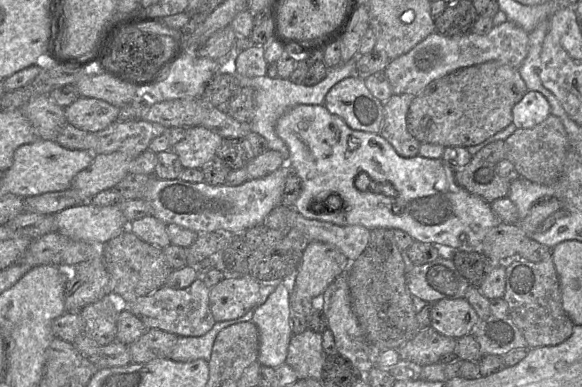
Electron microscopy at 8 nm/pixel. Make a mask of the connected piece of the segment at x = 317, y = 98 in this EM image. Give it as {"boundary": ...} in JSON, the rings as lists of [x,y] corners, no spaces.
{"boundary":[[[355,59],[347,62],[341,62],[335,67],[330,67],[326,76],[317,84],[305,85],[296,84],[289,78],[281,78],[279,76],[271,78],[267,75],[258,77],[238,76],[238,82],[241,87],[252,87],[255,90],[255,115],[250,122],[251,131],[260,134],[267,141],[267,147],[279,151],[286,162],[289,156],[289,149],[286,143],[276,133],[277,120],[289,109],[300,104],[324,104],[326,94],[332,86],[339,81],[355,74]]]}

